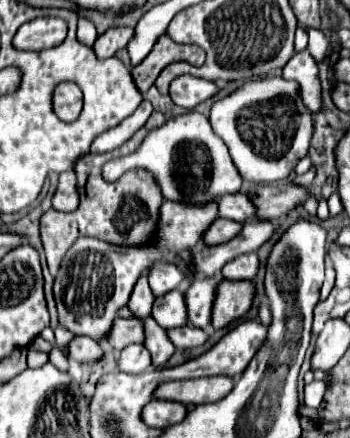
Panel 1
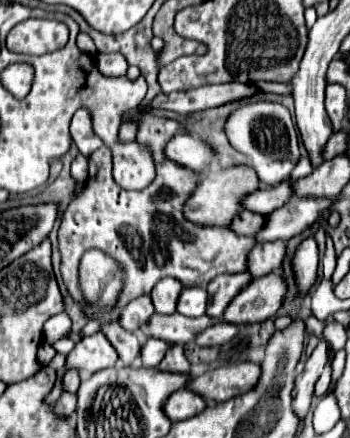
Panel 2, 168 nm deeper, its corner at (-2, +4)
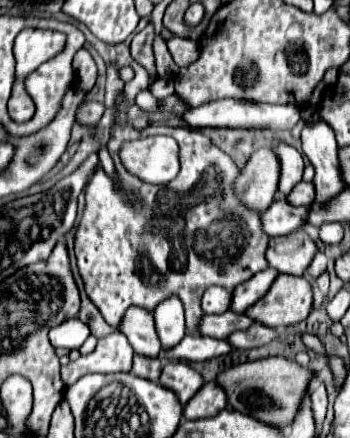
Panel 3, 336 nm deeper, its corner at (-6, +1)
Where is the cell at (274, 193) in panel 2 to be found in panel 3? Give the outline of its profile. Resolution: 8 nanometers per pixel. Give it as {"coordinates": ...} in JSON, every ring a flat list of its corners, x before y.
{"coordinates":[[300,182,290,194,288,202,294,202,294,206,308,206,314,202,314,184,312,182]]}

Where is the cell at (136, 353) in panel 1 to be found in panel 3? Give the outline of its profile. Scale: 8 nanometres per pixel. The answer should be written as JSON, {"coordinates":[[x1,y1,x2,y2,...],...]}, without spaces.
{"coordinates":[[186,334,184,340,176,346,176,350,170,350,170,358,176,360,188,360,188,362,202,362,218,356,226,356,234,350,234,346,224,338,210,338,210,336,192,336]]}

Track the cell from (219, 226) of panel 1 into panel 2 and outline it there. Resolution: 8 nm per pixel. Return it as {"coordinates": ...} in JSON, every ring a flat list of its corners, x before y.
{"coordinates":[[240,211,232,223,230,223,230,229,236,233,236,235,254,235,262,229,262,223,264,223,264,217,262,215,254,215,250,211]]}

